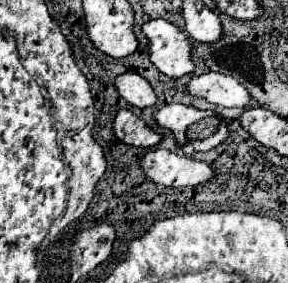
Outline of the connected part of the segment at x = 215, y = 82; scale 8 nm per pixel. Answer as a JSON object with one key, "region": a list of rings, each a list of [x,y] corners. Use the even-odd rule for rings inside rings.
{"region":[[[208,72],[192,78],[186,90],[196,98],[204,98],[216,106],[226,108],[246,108],[252,100],[250,92],[234,76],[220,72]]]}

